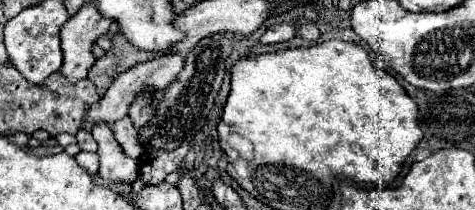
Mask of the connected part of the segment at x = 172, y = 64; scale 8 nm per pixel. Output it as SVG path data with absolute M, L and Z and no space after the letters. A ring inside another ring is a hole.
M172 53L172 55L166 55L166 57L158 57L158 59L152 59L152 61L146 61L146 63L138 63L136 67L120 73L116 77L116 81L110 85L110 89L106 91L106 95L94 103L88 113L86 113L86 121L84 121L84 129L86 131L92 131L94 123L96 121L108 121L110 125L118 119L122 119L124 115L128 115L128 109L132 105L132 101L136 99L136 95L146 89L146 87L154 87L154 89L164 89L170 81L174 81L178 77L178 73L182 71L184 67L184 57L180 57L178 53Z

